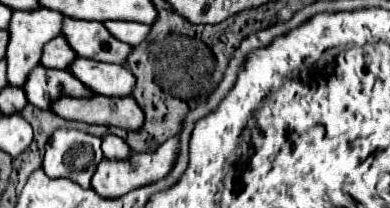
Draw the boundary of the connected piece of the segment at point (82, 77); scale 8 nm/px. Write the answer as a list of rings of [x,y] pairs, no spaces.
[[[74,58],[66,68],[86,88],[100,96],[130,96],[134,76],[120,64],[102,64],[90,58]]]

